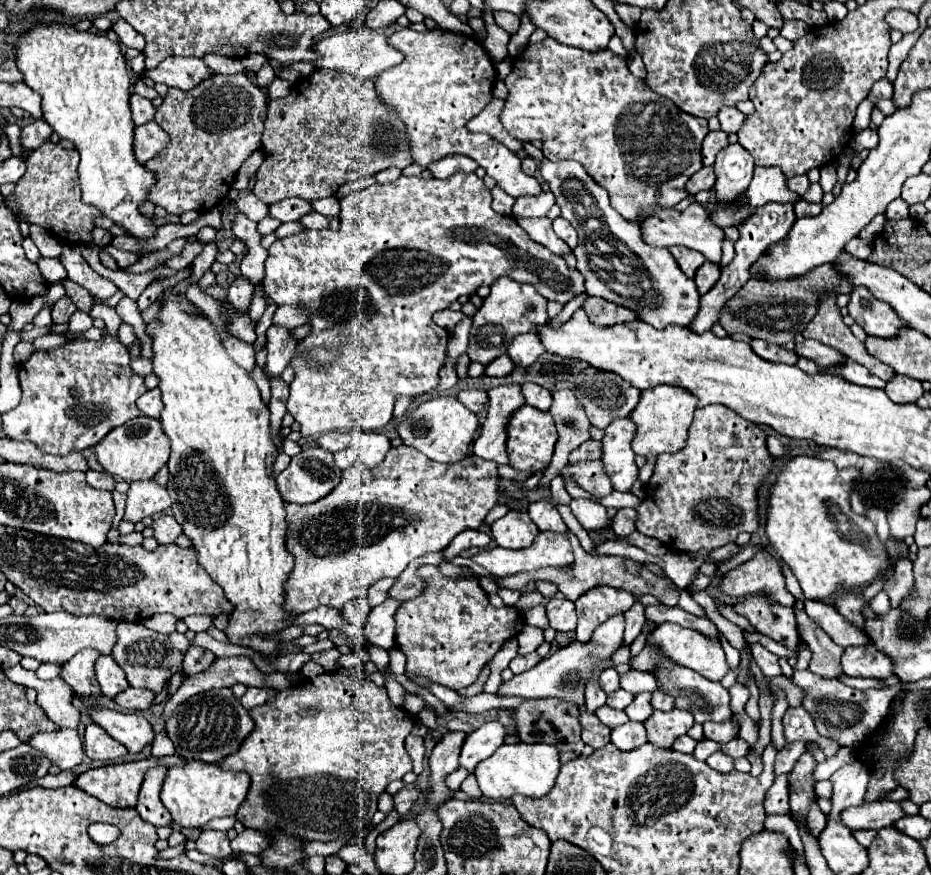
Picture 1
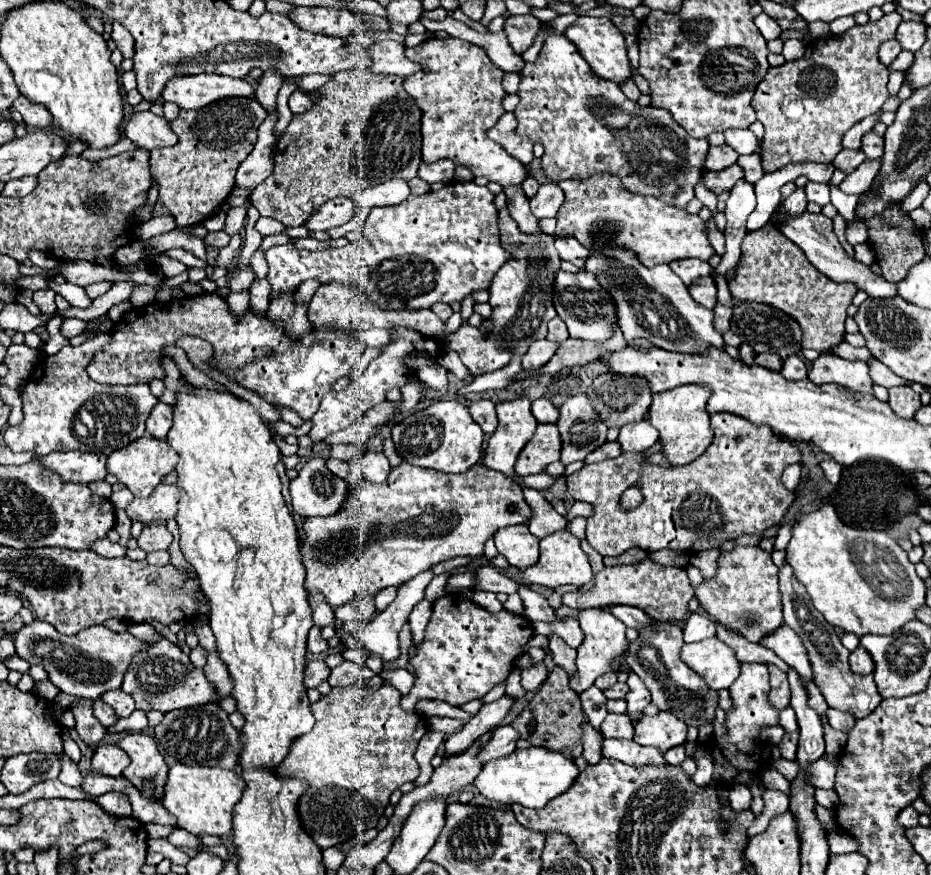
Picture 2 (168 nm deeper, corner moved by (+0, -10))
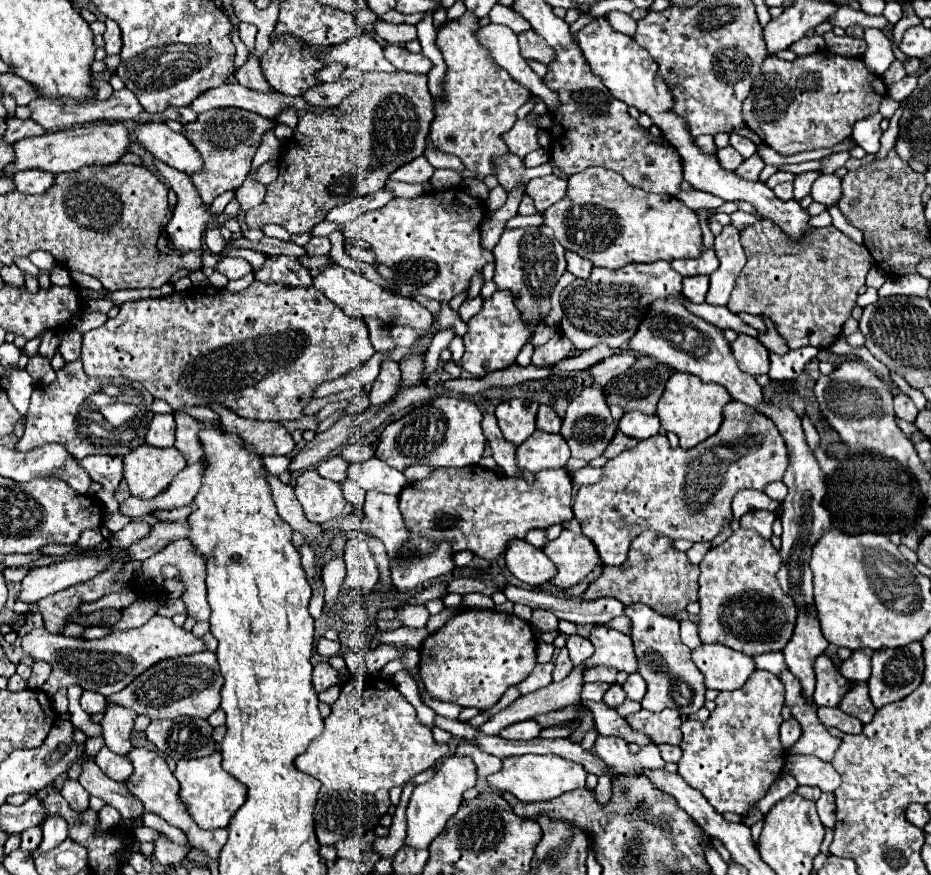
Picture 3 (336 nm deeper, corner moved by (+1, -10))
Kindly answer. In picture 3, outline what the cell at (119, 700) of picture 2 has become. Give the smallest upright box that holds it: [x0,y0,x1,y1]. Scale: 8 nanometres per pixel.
[101,706,135,756]

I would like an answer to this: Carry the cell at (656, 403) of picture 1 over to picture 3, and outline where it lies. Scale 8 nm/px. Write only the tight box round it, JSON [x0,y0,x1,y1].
[657,372,731,448]

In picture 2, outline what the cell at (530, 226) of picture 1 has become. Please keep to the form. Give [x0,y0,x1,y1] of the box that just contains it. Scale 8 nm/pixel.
[506,188,540,234]

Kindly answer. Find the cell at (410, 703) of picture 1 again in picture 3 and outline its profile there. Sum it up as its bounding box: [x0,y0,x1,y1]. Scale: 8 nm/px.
[419,608,537,712]

